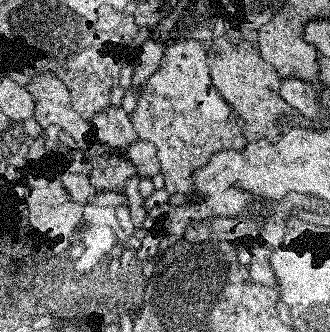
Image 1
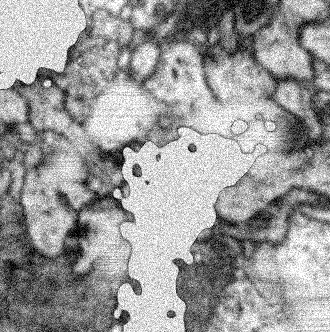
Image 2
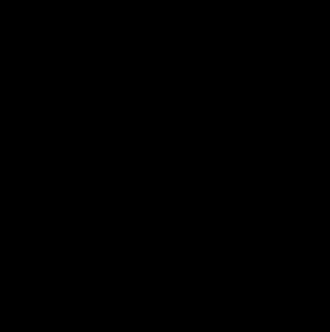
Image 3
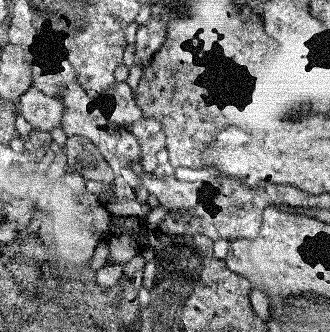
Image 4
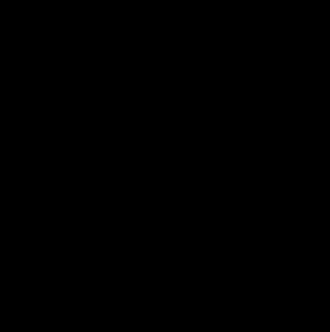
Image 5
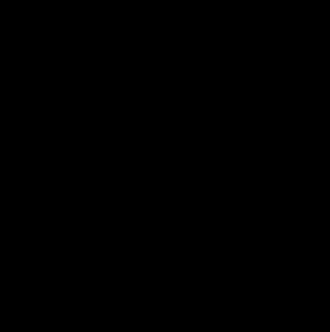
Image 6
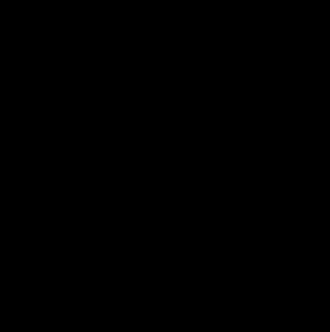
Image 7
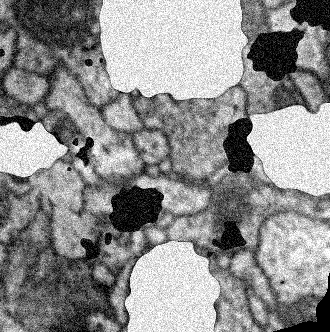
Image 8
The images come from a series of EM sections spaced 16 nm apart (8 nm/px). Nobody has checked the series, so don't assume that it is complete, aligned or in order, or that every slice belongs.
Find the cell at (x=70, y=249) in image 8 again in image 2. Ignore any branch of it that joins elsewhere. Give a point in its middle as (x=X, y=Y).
(x=48, y=221)

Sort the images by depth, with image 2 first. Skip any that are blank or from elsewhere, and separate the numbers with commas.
2, 1, 4, 8

